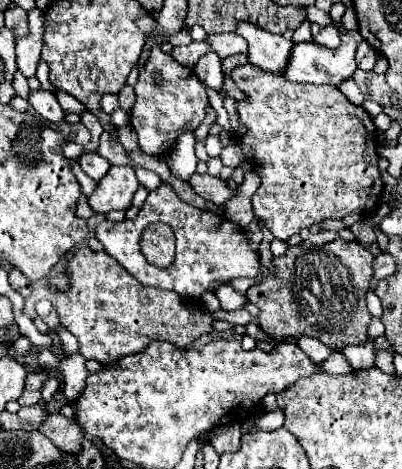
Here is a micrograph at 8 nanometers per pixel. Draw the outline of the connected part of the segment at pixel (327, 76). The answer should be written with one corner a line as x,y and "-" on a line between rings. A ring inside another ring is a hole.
357,30
341,32
341,46
339,48
321,48
313,42
301,42
293,46
293,52
289,56
289,66
285,66
285,72
281,74
285,80
291,82
309,82
309,84
333,84
339,86
343,80
351,78
357,70
355,64
355,50
363,42
361,34

